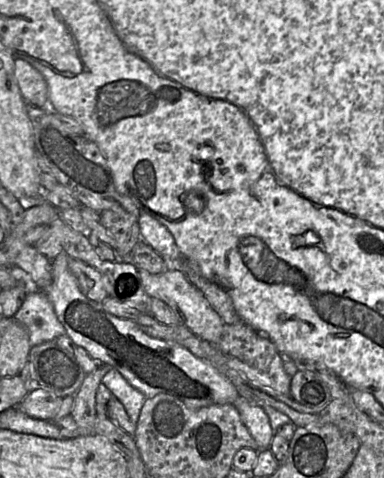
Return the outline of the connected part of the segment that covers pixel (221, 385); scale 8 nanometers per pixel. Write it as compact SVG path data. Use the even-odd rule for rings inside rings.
M62 252L51 260L52 280L49 286L42 290L45 290L53 304L65 334L75 345L84 348L98 363L112 366L146 398L166 394L194 409L232 404L258 444L258 450L269 448L274 430L263 407L251 404L241 397L234 385L214 366L196 357L186 348L174 342L151 337L134 320L118 318L107 312L101 303L87 298L69 269L68 259Z

